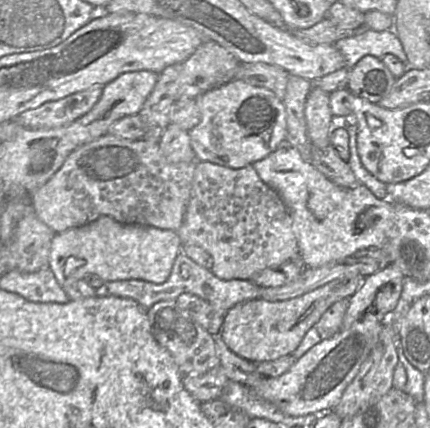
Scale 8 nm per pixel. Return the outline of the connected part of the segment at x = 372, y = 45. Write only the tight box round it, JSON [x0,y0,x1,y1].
[334,30,411,70]

